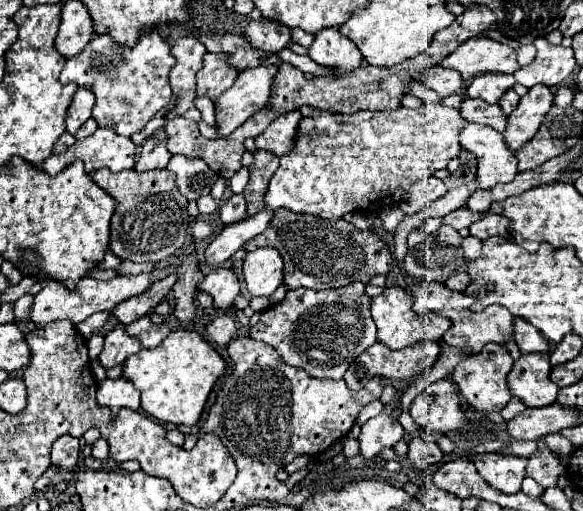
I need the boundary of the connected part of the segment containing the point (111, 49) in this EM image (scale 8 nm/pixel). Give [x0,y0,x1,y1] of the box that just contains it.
[60,28,176,136]

